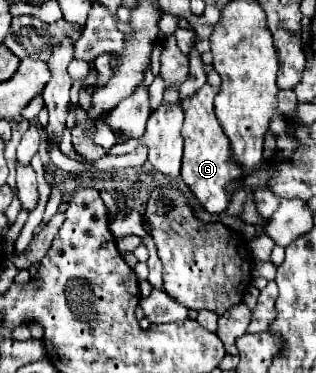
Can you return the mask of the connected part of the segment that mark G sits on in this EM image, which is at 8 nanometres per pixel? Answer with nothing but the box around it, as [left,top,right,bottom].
[182,85,244,215]

